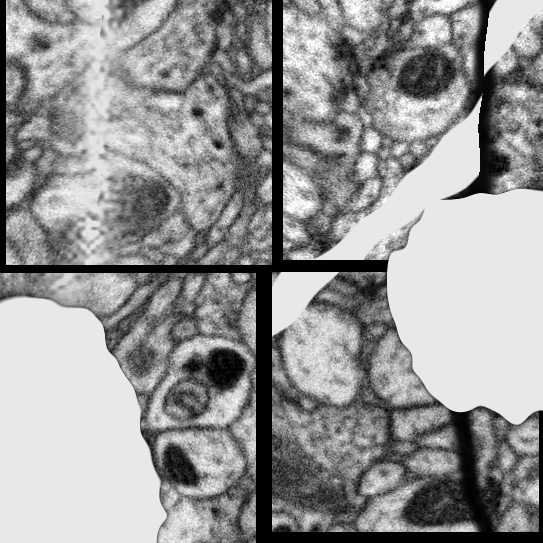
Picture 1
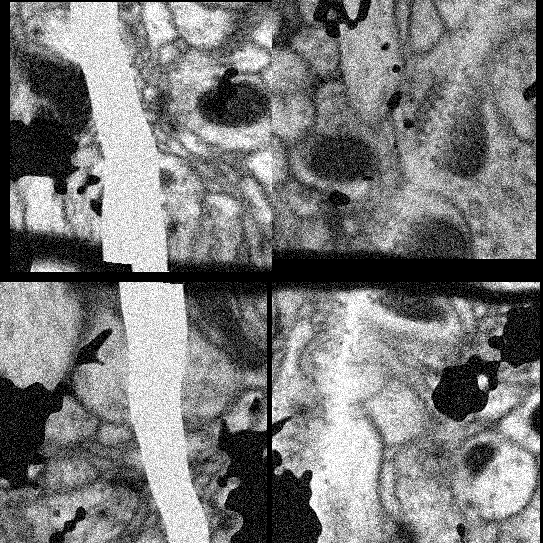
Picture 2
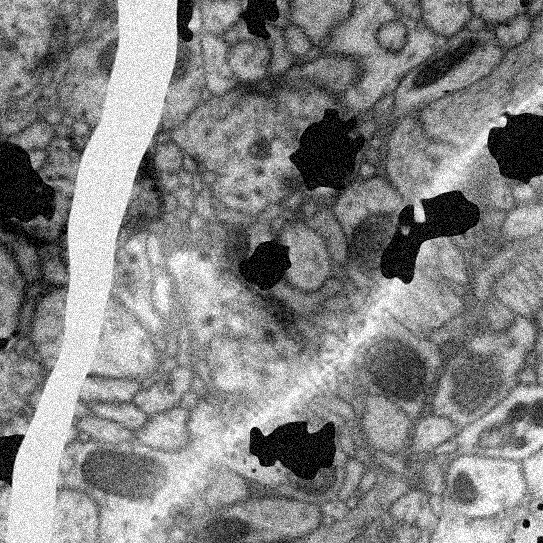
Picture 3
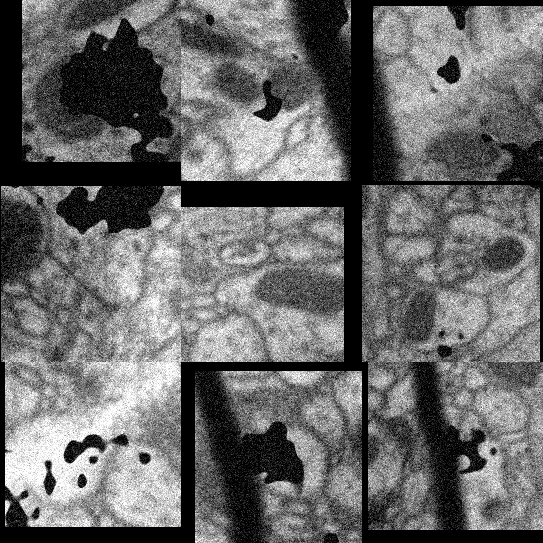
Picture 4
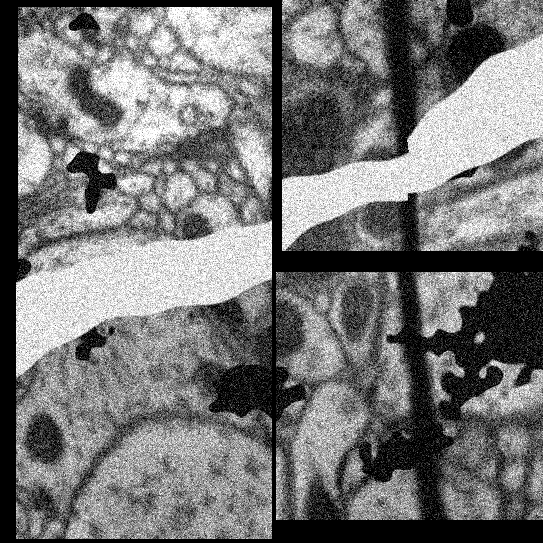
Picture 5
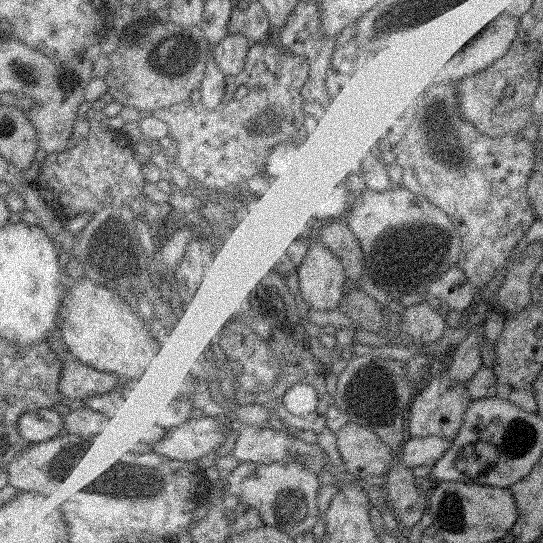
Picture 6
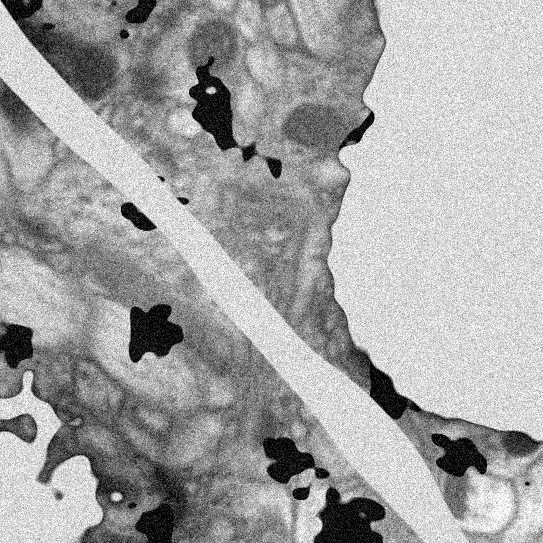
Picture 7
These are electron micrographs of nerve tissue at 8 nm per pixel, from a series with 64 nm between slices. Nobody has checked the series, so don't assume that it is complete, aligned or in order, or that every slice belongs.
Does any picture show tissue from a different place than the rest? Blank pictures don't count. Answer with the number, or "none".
5

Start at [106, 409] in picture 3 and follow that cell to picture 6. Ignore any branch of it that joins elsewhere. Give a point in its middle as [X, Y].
[112, 405]

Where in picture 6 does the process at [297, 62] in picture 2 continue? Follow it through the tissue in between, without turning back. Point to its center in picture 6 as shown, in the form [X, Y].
[215, 16]

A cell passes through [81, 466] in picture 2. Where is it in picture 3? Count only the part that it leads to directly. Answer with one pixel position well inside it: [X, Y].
[98, 429]

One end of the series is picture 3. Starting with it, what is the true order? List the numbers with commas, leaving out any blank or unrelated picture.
3, 1, 6, 4, 7, 2

